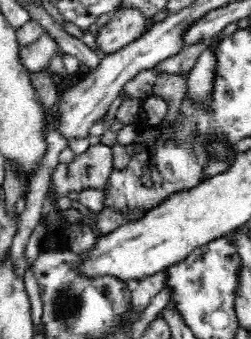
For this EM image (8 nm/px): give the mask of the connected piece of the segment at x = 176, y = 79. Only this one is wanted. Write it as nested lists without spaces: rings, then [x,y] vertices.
[[[188,73],[156,75],[153,92],[150,95],[161,96],[168,104],[167,113],[162,124],[174,122],[178,116],[181,100],[184,98],[188,84]]]

